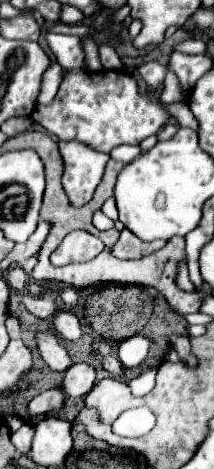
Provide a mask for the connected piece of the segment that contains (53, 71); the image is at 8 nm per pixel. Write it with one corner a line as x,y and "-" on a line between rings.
52,62
42,76
41,91
37,103
49,104
58,92
62,81
62,68
57,62

